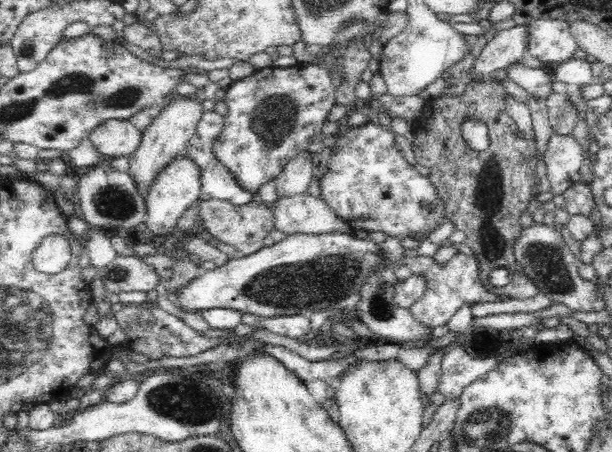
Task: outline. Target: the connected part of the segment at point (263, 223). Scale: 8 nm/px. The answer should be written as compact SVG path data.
M219 199L203 200L199 204L198 215L209 236L213 235L217 241L233 245L242 256L251 255L265 247L265 237L274 228L274 211L267 204L253 200L247 205L232 205Z

